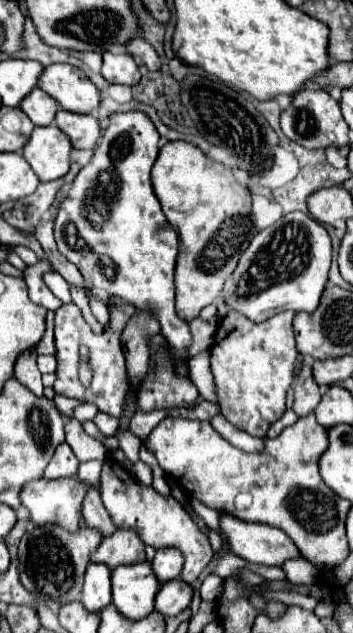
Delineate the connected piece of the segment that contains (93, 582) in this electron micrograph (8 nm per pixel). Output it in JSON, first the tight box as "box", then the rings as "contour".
{"box":[81,563,111,613],"contour":[[[89,563],[81,603],[91,613],[101,613],[111,603],[111,571],[103,563]]]}

